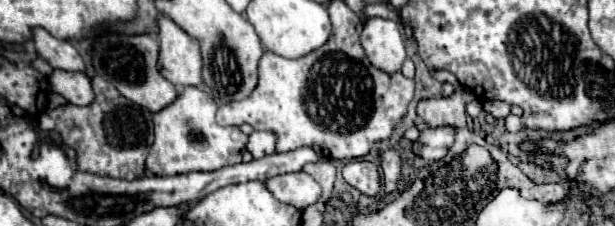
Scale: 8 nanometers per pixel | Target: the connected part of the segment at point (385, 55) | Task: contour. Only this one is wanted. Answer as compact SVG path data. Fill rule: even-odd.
M368 18L362 30L362 46L372 66L388 74L398 72L406 60L400 26L392 20Z

